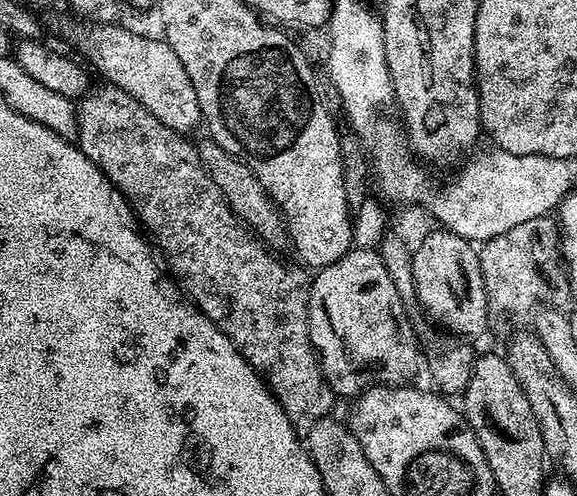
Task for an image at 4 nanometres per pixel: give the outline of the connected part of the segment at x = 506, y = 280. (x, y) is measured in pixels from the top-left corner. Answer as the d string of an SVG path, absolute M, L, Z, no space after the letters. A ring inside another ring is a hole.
M554 215L529 218L529 222L521 222L521 226L513 226L513 230L505 230L505 234L497 234L497 238L486 241L478 249L481 262L481 274L485 278L487 302L492 313L512 312L519 316L527 312L543 296L543 272L531 253L531 244L551 244L560 239L561 229Z

